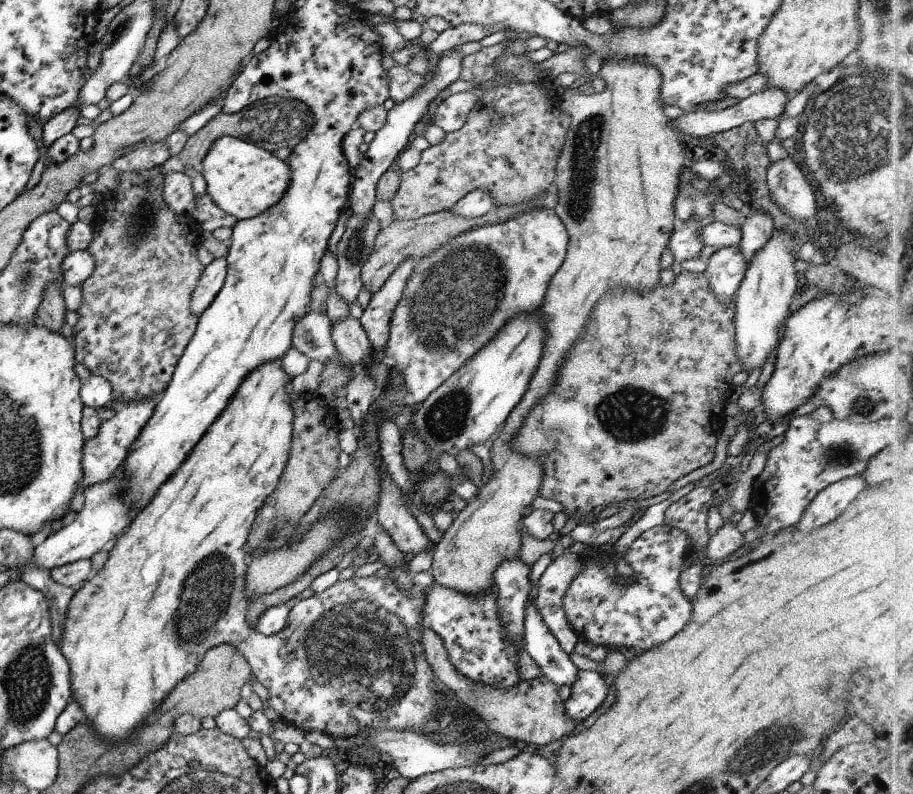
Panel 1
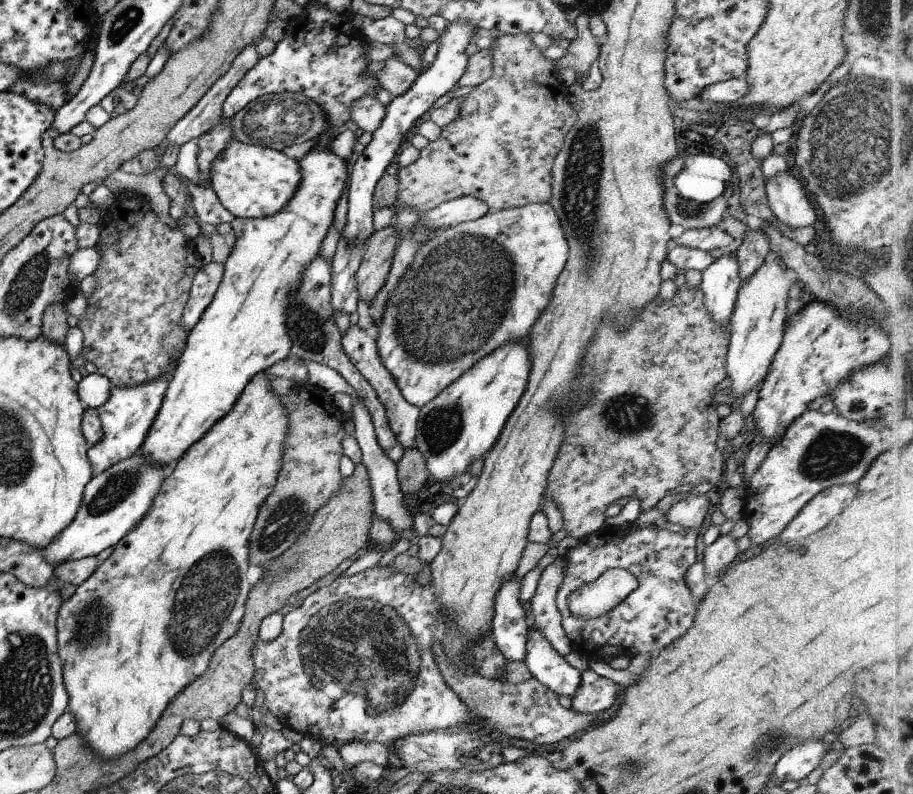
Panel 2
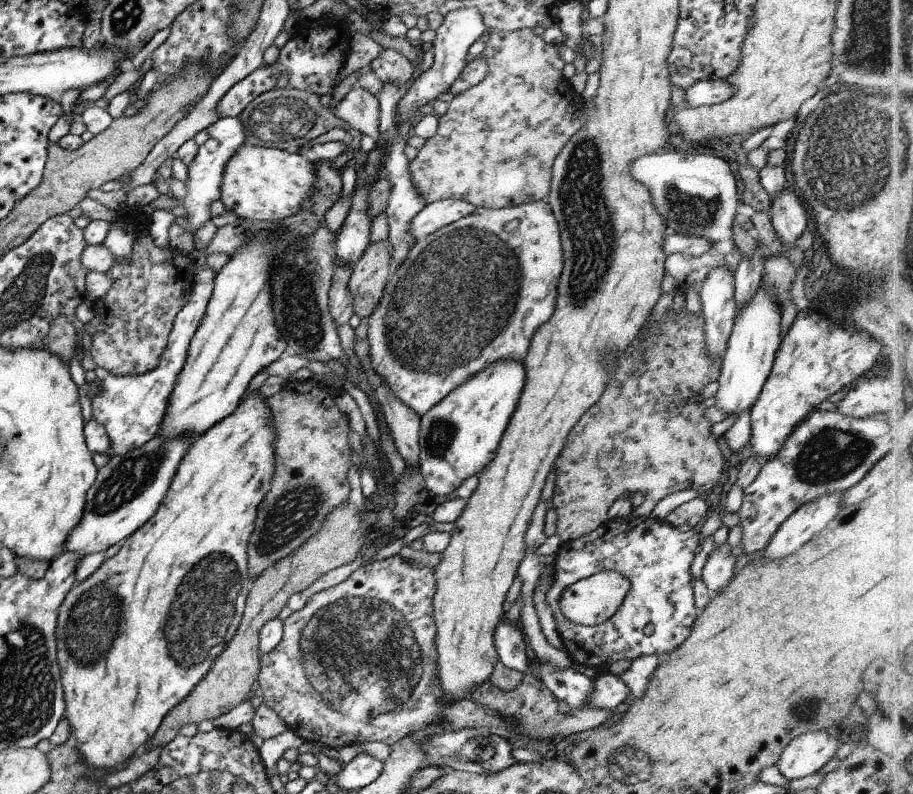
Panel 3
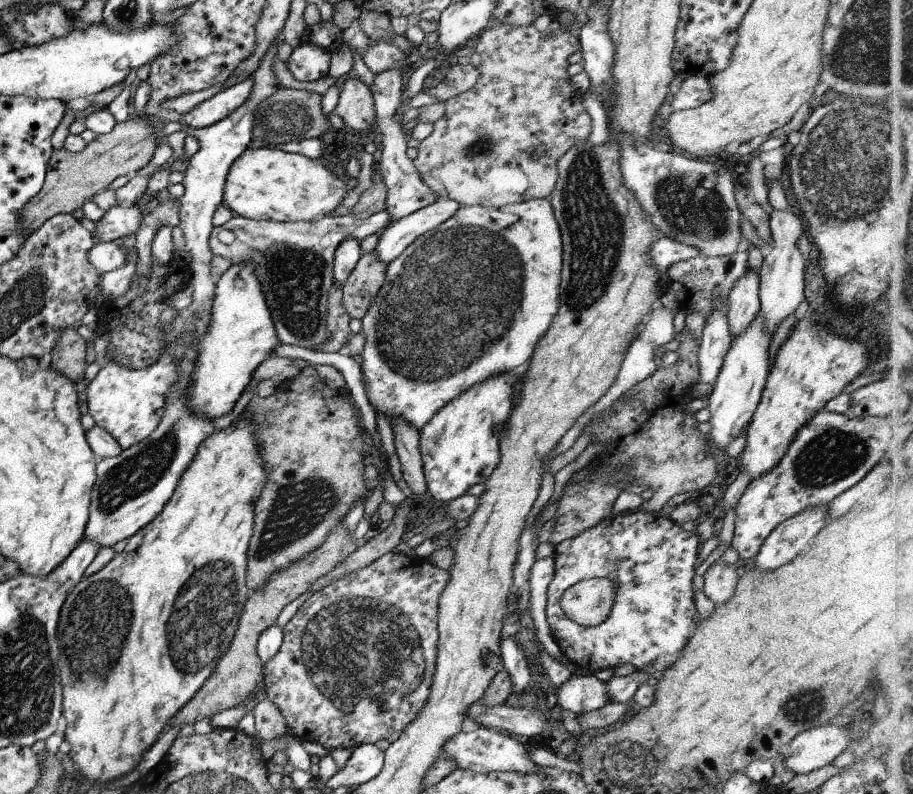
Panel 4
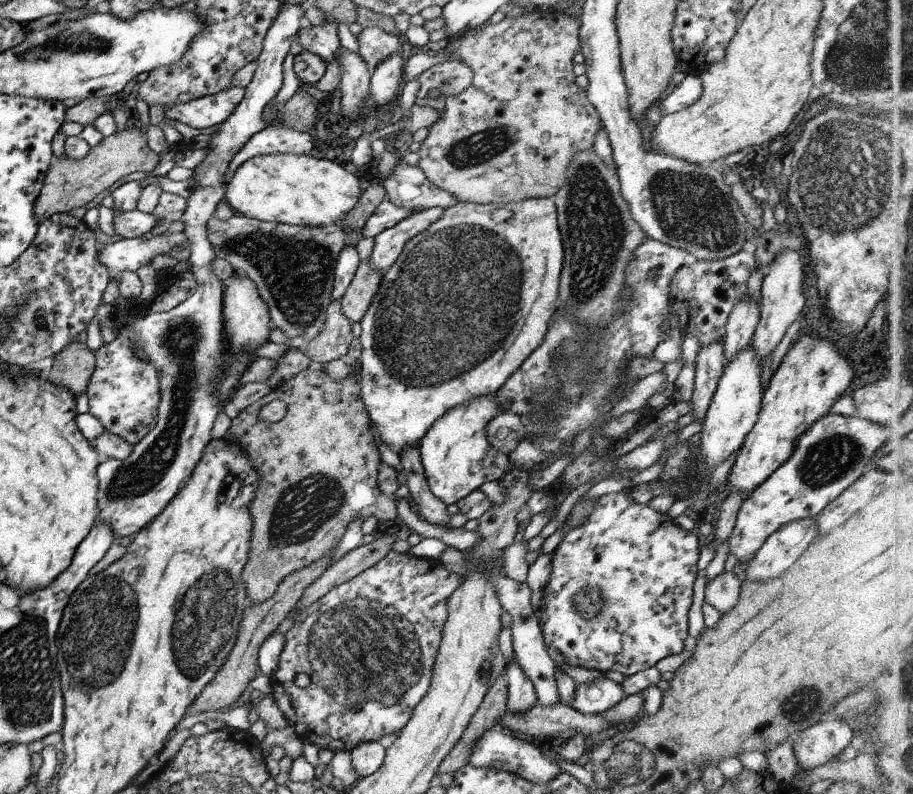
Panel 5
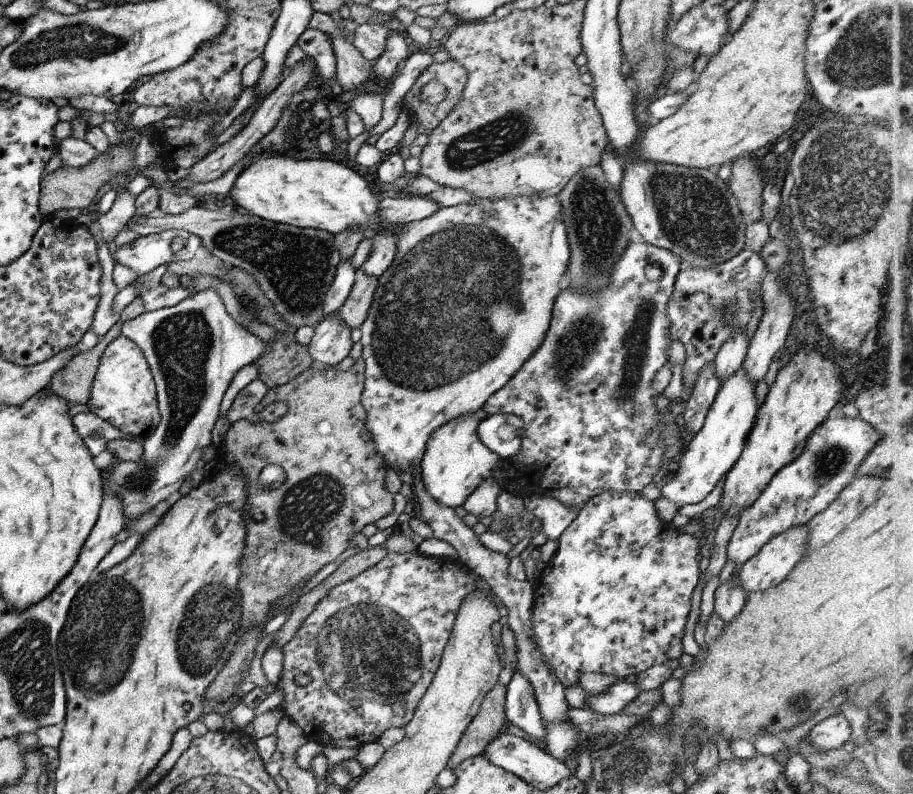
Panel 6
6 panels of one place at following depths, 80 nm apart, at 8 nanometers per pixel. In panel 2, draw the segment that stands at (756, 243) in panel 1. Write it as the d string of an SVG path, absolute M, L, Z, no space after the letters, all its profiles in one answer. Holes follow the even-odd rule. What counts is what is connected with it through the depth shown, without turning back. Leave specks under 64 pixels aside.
M747 227L745 229L742 239L738 241L733 254L736 256L738 264L738 275L740 284L750 277L757 270L762 262L769 255L769 239L763 233L761 227L751 230Z

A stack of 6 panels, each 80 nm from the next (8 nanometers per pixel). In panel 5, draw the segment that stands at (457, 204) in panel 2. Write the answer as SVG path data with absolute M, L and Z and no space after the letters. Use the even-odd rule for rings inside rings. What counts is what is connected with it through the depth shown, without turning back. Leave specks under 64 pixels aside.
M429 207L413 211L391 228L376 234L373 237L372 252L368 258L370 265L383 273L401 254L403 245L410 238L433 224L438 218L441 218L444 210L441 207Z

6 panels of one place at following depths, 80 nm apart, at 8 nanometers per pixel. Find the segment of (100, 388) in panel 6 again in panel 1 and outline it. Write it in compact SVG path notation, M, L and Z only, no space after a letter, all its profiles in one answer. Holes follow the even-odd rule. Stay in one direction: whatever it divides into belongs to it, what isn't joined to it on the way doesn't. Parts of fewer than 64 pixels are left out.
M226 257L214 258L200 272L197 286L191 293L190 309L199 316L213 302L217 291L223 286L226 269ZM155 397L136 403L115 403L111 401L110 405L115 411L115 415L111 419L101 422L93 438L83 441L80 462L82 479L78 482L78 492L81 493L88 486L108 481L114 475L114 472L121 466L131 442L135 440L136 434L139 434L139 430L151 416L156 402Z

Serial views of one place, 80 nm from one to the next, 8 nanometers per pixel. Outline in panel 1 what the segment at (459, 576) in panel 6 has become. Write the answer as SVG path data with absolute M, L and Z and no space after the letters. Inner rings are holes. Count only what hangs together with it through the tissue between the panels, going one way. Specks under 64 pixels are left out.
M271 359L248 372L231 395L229 402L207 427L203 436L195 443L179 468L132 518L124 533L116 538L101 570L89 581L85 580L74 591L68 602L58 649L68 662L71 699L75 699L79 703L85 720L102 739L112 743L126 739L130 732L139 723L142 723L149 713L154 711L154 708L167 696L176 682L196 669L205 651L223 642L232 642L233 646L245 657L250 668L251 679L259 682L267 690L268 696L265 705L272 708L285 723L304 732L319 730L330 737L346 737L367 729L420 729L433 718L437 700L443 700L448 696L447 691L441 694L435 690L435 682L432 680L434 674L425 660L420 643L420 630L425 625L422 618L423 591L414 588L409 593L401 593L388 576L376 578L373 574L365 578L350 578L346 581L337 581L333 586L320 593L300 596L298 601L294 602L293 607L288 610L285 626L277 634L265 636L248 627L244 617L248 602L247 596L243 592L247 548L245 550L241 550L241 548L247 540L249 526L251 526L257 510L263 504L265 497L275 490L287 462L294 417L291 401L287 397L285 389L289 382L291 382L291 377L281 369L281 359Z

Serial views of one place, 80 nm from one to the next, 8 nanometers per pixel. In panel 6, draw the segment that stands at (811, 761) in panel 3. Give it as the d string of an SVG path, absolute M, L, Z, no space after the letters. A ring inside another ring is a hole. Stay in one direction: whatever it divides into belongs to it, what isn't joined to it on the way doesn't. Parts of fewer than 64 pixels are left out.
M836 714L817 722L801 739L821 752L841 748L851 738L849 734L849 723L842 714Z

